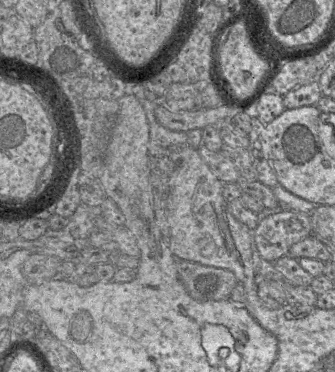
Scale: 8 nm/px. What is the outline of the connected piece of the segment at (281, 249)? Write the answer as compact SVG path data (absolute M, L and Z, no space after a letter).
M288 209L266 210L261 216L256 228L253 230L253 240L258 255L267 262L275 262L277 259L289 254L290 247L310 236L310 213L303 213Z

